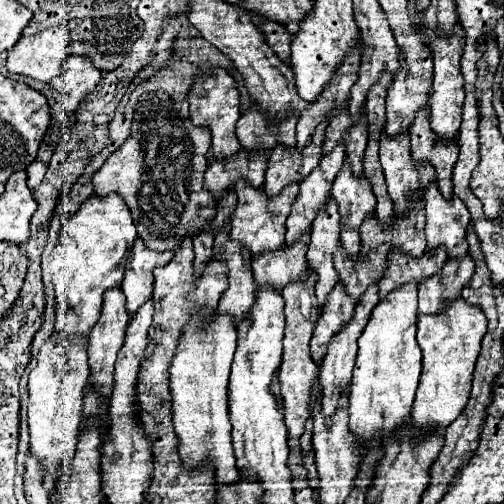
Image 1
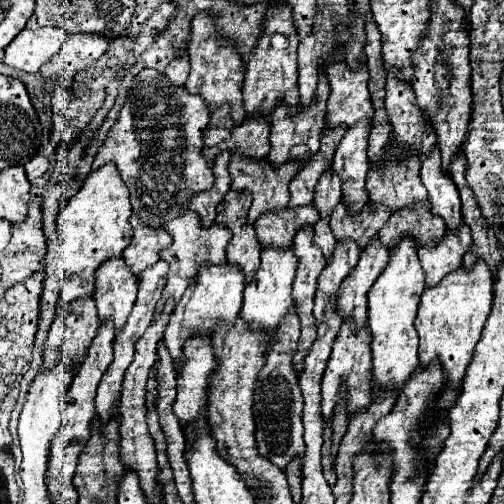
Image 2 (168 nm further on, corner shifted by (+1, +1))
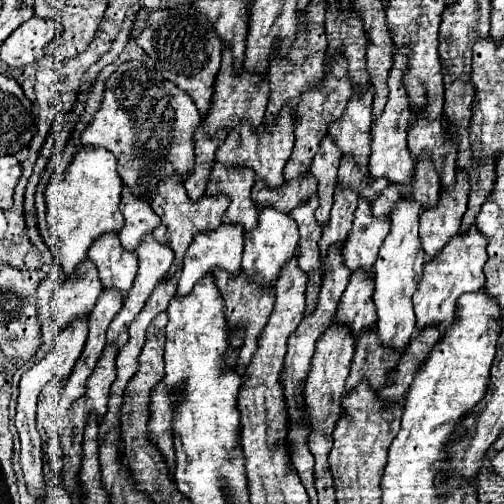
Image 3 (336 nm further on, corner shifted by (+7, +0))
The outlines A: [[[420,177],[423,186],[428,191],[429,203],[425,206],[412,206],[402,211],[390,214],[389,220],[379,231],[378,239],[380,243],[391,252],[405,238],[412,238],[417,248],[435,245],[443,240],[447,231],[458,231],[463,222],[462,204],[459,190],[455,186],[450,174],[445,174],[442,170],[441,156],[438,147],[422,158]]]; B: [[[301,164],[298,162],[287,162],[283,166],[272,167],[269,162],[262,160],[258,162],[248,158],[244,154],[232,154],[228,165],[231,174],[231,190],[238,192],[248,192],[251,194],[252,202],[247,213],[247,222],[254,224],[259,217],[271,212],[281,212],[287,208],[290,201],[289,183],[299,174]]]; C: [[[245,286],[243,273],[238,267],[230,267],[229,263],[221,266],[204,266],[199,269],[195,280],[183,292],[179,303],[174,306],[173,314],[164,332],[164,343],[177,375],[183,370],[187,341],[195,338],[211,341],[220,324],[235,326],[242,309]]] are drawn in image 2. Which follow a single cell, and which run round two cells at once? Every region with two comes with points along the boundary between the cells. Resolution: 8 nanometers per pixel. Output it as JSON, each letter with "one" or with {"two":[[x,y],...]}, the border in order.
{"A":{"two":[[429,203],[430,212],[440,217],[448,230]]},"B":"one","C":"one"}

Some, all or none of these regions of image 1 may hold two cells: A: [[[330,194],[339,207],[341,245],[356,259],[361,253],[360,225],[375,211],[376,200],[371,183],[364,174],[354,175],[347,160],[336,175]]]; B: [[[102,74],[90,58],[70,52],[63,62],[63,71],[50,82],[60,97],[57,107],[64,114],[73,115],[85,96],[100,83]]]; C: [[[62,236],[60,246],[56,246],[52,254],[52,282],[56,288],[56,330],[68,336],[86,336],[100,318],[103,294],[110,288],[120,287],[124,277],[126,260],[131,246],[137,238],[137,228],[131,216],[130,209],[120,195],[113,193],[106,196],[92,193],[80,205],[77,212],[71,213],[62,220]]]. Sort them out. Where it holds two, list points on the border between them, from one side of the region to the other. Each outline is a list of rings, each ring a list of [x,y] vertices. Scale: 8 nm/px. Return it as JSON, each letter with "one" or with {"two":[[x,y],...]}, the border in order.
{"A":"one","B":"one","C":"one"}

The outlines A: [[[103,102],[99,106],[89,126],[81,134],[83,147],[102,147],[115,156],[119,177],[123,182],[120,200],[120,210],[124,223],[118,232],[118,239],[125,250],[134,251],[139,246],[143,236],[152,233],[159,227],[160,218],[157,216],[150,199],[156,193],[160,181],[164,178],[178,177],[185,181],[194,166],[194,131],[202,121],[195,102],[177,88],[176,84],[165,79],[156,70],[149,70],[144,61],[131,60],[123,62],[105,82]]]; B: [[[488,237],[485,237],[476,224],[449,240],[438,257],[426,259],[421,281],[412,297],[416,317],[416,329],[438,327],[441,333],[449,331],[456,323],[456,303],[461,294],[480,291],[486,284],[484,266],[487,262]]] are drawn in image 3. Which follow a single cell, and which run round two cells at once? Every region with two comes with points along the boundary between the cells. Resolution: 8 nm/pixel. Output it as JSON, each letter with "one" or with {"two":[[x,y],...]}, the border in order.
{"A":{"two":[[124,185],[135,194],[149,201]]},"B":"one"}

